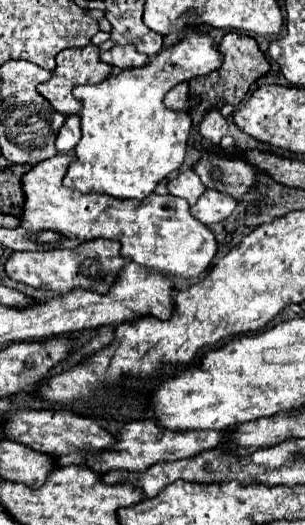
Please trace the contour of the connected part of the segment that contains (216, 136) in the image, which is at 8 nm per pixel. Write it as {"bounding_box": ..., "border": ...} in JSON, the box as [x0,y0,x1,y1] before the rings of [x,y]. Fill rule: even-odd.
{"bounding_box":[198,110,228,146],"border":[[[212,110],[204,116],[204,120],[198,126],[200,134],[204,136],[204,140],[212,142],[214,146],[220,144],[220,140],[228,134],[228,122],[224,120],[224,116],[218,110]]]}

